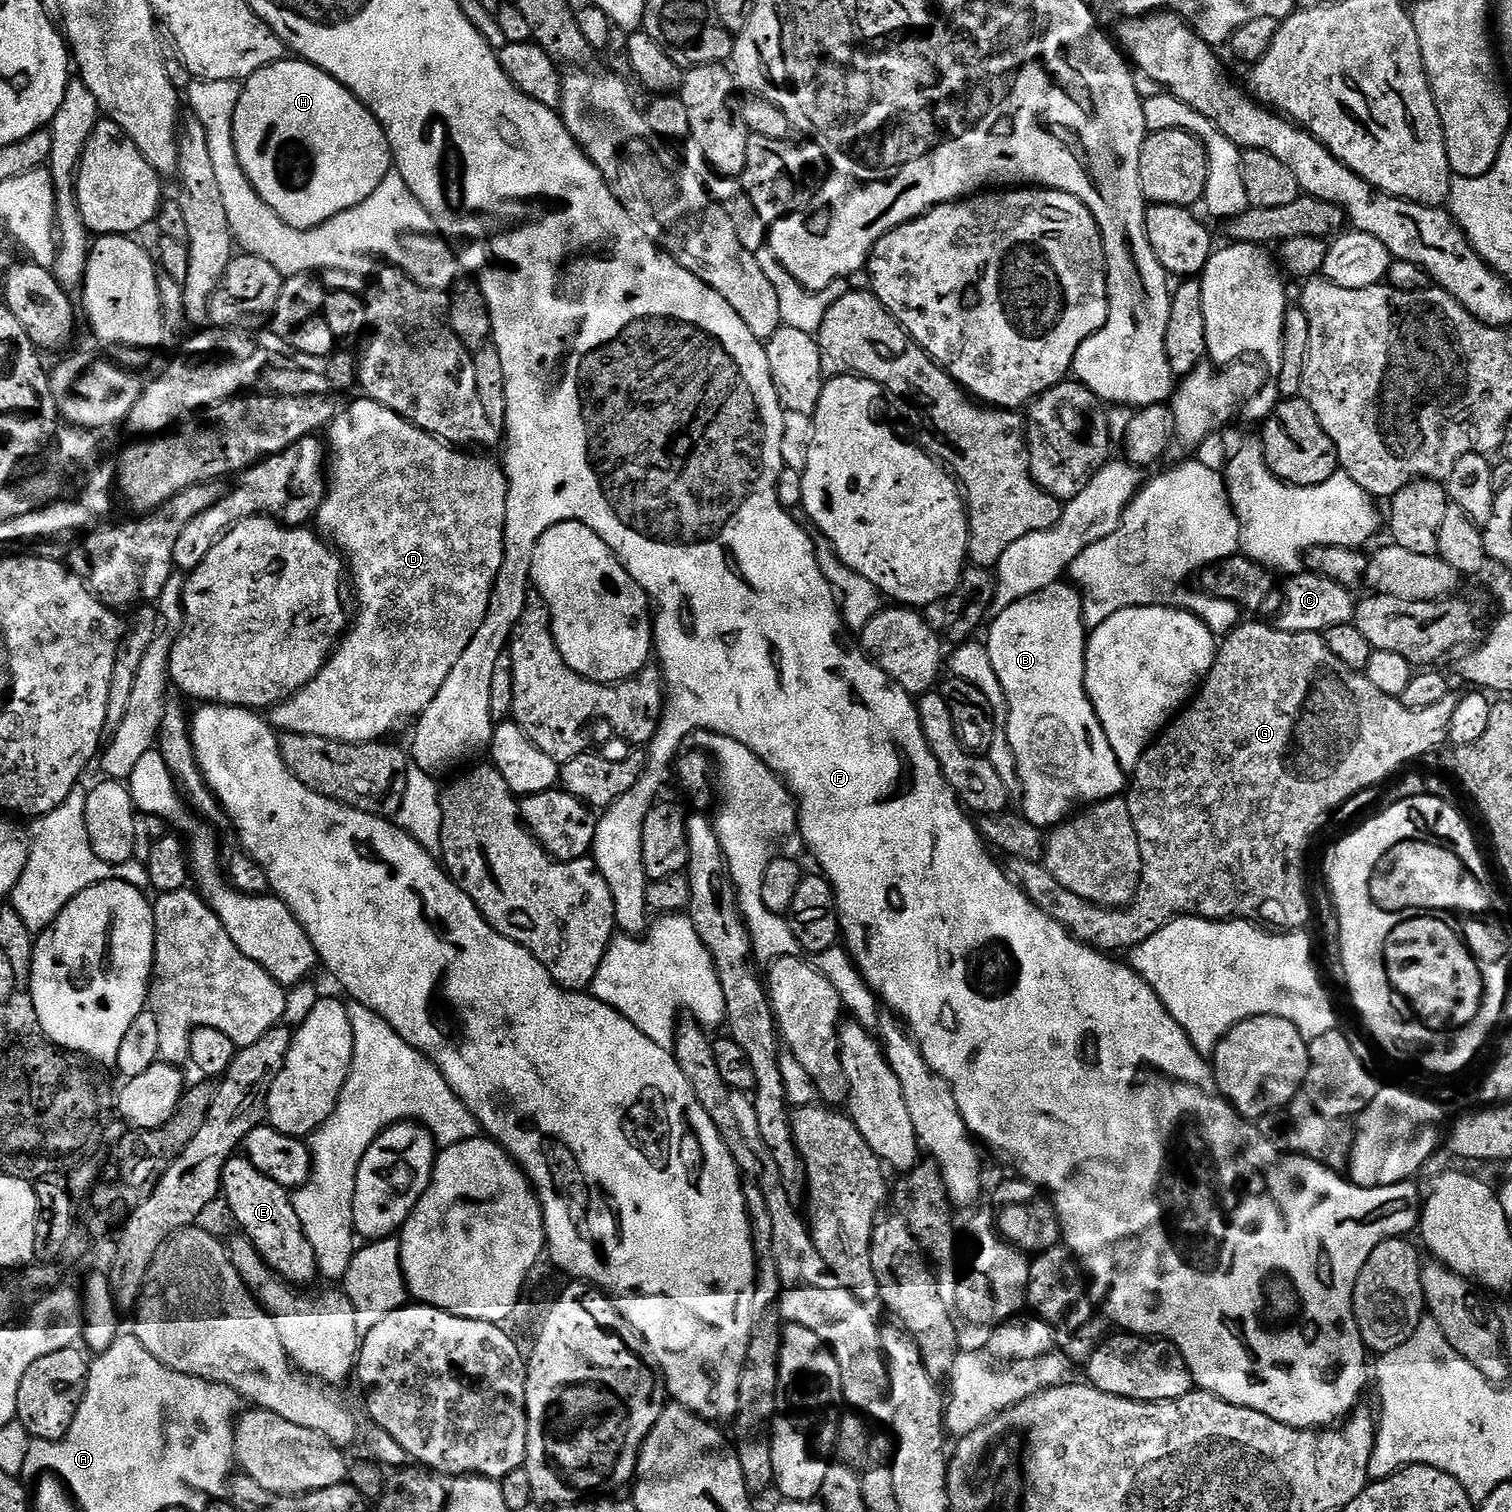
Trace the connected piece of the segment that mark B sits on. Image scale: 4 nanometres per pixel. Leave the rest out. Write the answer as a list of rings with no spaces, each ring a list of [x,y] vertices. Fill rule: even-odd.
[[[1057,582],[1051,584],[1046,590],[1035,592],[1021,600],[1015,600],[1006,610],[995,613],[991,624],[987,629],[987,632],[989,632],[988,637],[986,637],[986,643],[990,654],[990,662],[994,662],[994,674],[998,674],[998,682],[1002,682],[1002,690],[1006,694],[1006,702],[1008,703],[1008,737],[1010,738],[1012,753],[1016,759],[1016,772],[1020,775],[1020,792],[1022,797],[1024,796],[1023,816],[1034,826],[1038,826],[1042,830],[1048,830],[1069,819],[1073,813],[1083,809],[1085,806],[1097,804],[1100,800],[1119,797],[1126,788],[1126,773],[1123,766],[1118,762],[1118,758],[1114,758],[1114,750],[1110,750],[1110,742],[1106,738],[1104,727],[1100,725],[1100,720],[1096,716],[1094,706],[1088,697],[1088,691],[1084,689],[1084,675],[1086,674],[1084,663],[1086,662],[1089,637],[1086,628],[1084,632],[1084,627],[1086,627],[1084,597],[1080,595],[1079,591],[1071,583]]]

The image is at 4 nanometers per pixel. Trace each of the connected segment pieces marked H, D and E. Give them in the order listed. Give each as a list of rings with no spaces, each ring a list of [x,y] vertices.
[[[299,58],[280,60],[258,70],[249,80],[243,81],[238,110],[234,110],[234,146],[238,150],[238,162],[242,162],[242,170],[250,178],[252,189],[259,194],[262,202],[266,202],[266,206],[270,206],[270,210],[274,210],[274,214],[278,214],[278,218],[282,218],[282,222],[295,228],[317,228],[322,222],[358,206],[358,202],[366,202],[366,198],[370,198],[370,194],[378,190],[382,178],[386,178],[386,174],[394,168],[392,147],[388,145],[386,134],[372,111],[349,88],[342,86],[330,74]]]
[[[367,398],[359,399],[354,401],[345,412],[344,409],[337,411],[336,417],[326,429],[328,493],[324,495],[324,501],[317,510],[315,519],[315,523],[320,524],[319,531],[335,545],[350,569],[350,584],[351,587],[352,584],[356,587],[356,612],[354,608],[350,627],[312,683],[284,703],[275,705],[270,712],[270,723],[273,729],[281,733],[314,734],[318,738],[341,740],[347,744],[370,744],[387,737],[384,735],[394,731],[403,720],[408,720],[411,716],[411,720],[419,717],[442,689],[442,684],[450,674],[450,670],[454,668],[458,658],[461,658],[462,652],[470,645],[470,640],[478,633],[482,620],[486,618],[491,591],[494,590],[495,578],[502,565],[503,528],[506,522],[506,498],[508,497],[508,475],[504,473],[503,467],[497,461],[495,464],[488,456],[471,456],[468,453],[471,451],[445,444],[437,436],[423,432],[406,418],[394,414],[394,410]]]
[[[243,1154],[228,1159],[222,1170],[220,1187],[223,1199],[228,1199],[228,1208],[240,1227],[237,1229],[248,1237],[277,1276],[293,1286],[308,1286],[304,1284],[321,1275],[316,1252],[294,1210],[289,1189],[274,1182],[274,1178],[266,1178],[266,1174],[262,1174],[262,1170],[253,1166]]]

